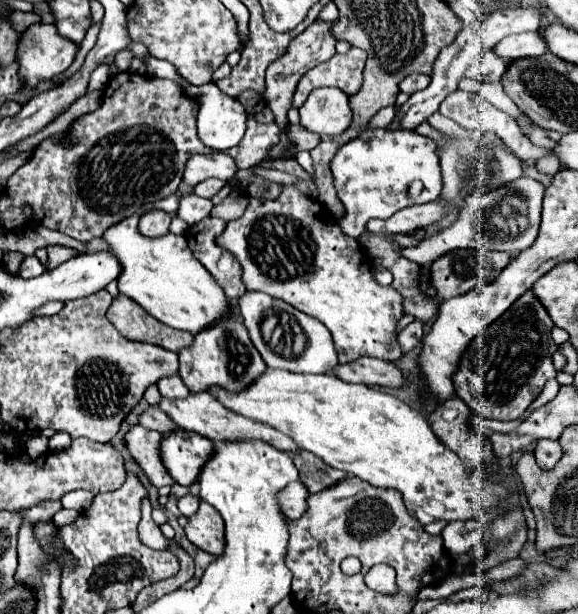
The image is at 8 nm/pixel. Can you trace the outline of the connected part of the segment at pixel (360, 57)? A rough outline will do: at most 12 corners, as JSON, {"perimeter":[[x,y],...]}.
{"perimeter":[[366,51],[344,55],[310,69],[298,83],[294,105],[312,89],[338,87],[356,95],[362,87]]}

